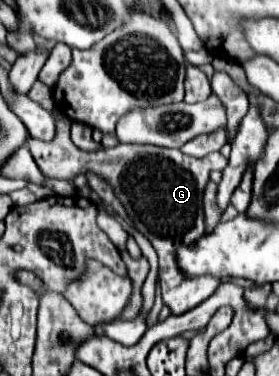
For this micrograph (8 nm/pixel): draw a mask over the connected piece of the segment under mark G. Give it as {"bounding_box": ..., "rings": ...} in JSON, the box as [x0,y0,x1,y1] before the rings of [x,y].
{"bounding_box":[27,108,227,314],"rings":[[[55,108],[59,116],[55,120],[55,142],[39,142],[29,138],[27,148],[35,154],[35,162],[39,170],[47,178],[59,180],[73,180],[79,174],[95,174],[105,180],[117,200],[123,204],[129,220],[133,226],[153,244],[159,256],[159,286],[163,292],[165,304],[171,308],[173,314],[183,314],[203,300],[207,300],[221,284],[219,278],[207,276],[187,276],[179,264],[175,250],[183,244],[193,244],[207,236],[205,228],[205,212],[203,212],[203,192],[209,182],[211,170],[223,170],[227,160],[215,152],[205,158],[183,156],[181,150],[169,150],[159,146],[143,146],[143,144],[117,144],[115,148],[103,148],[95,152],[79,150],[70,138],[72,121],[59,109]]]}

